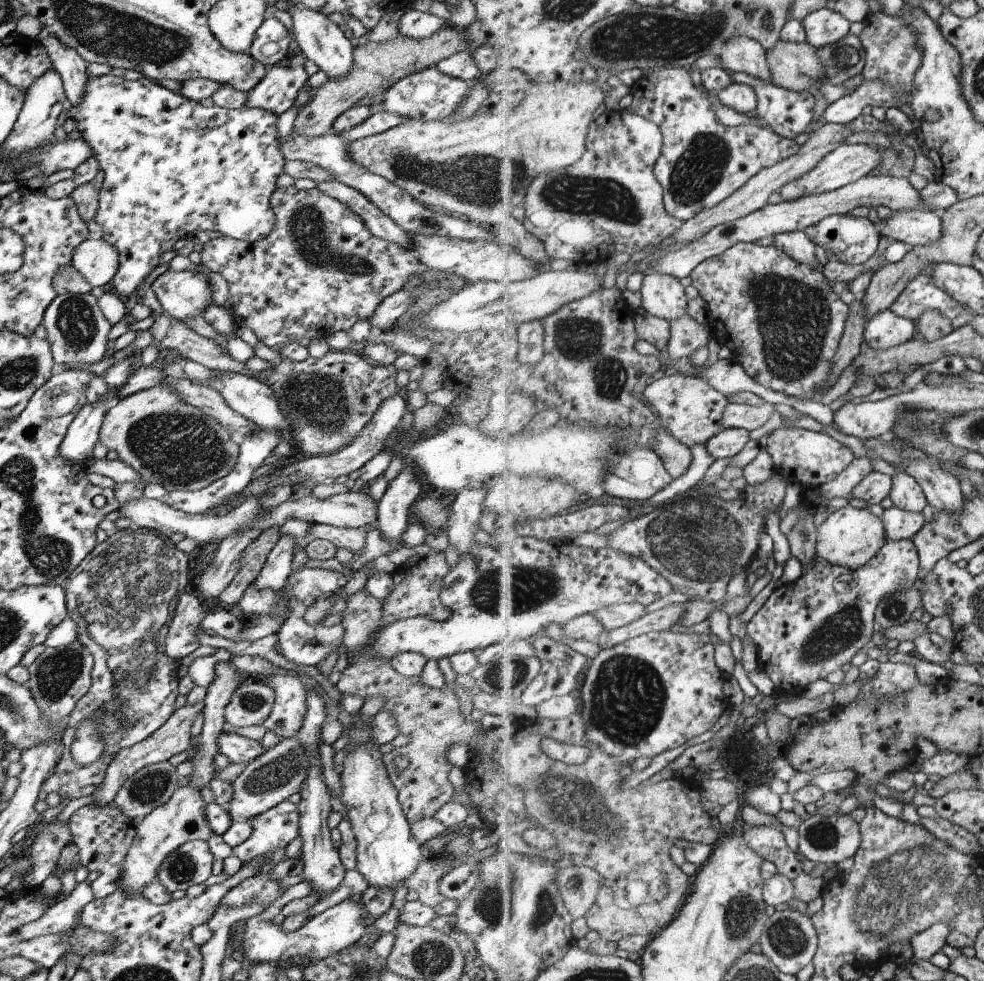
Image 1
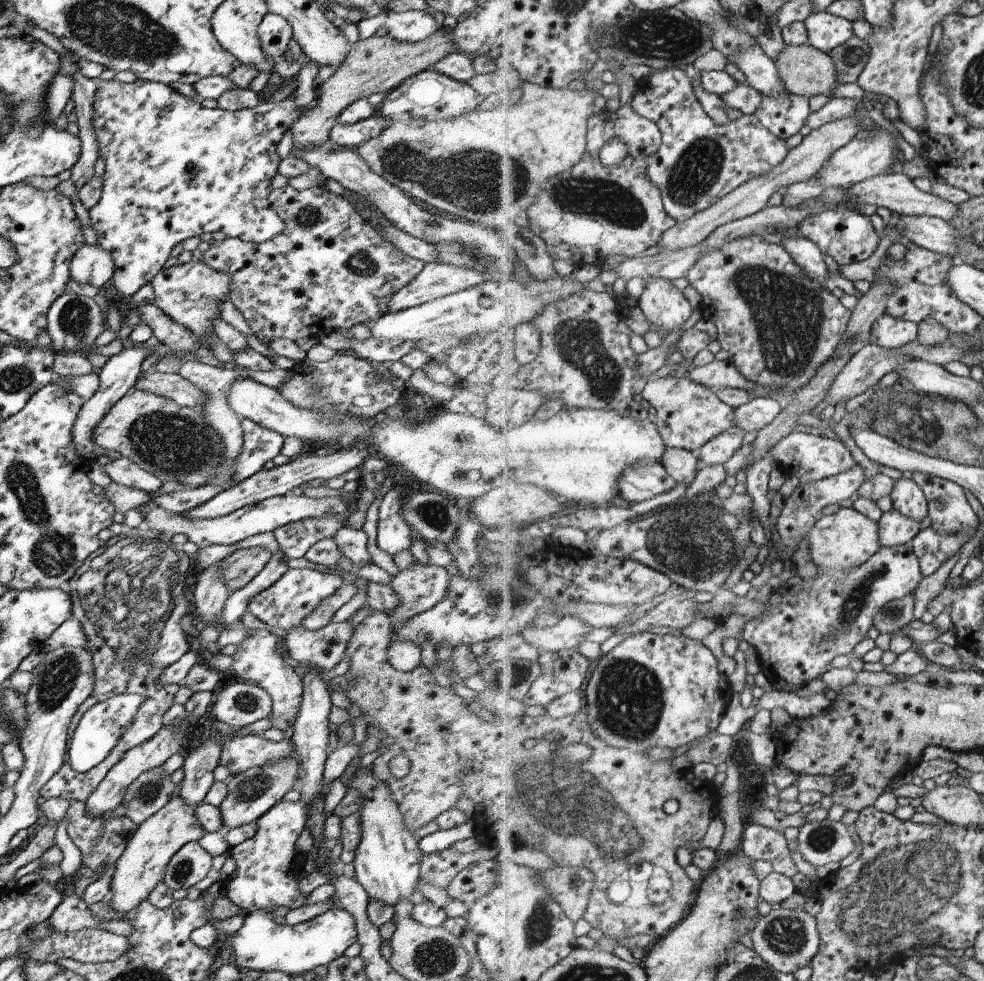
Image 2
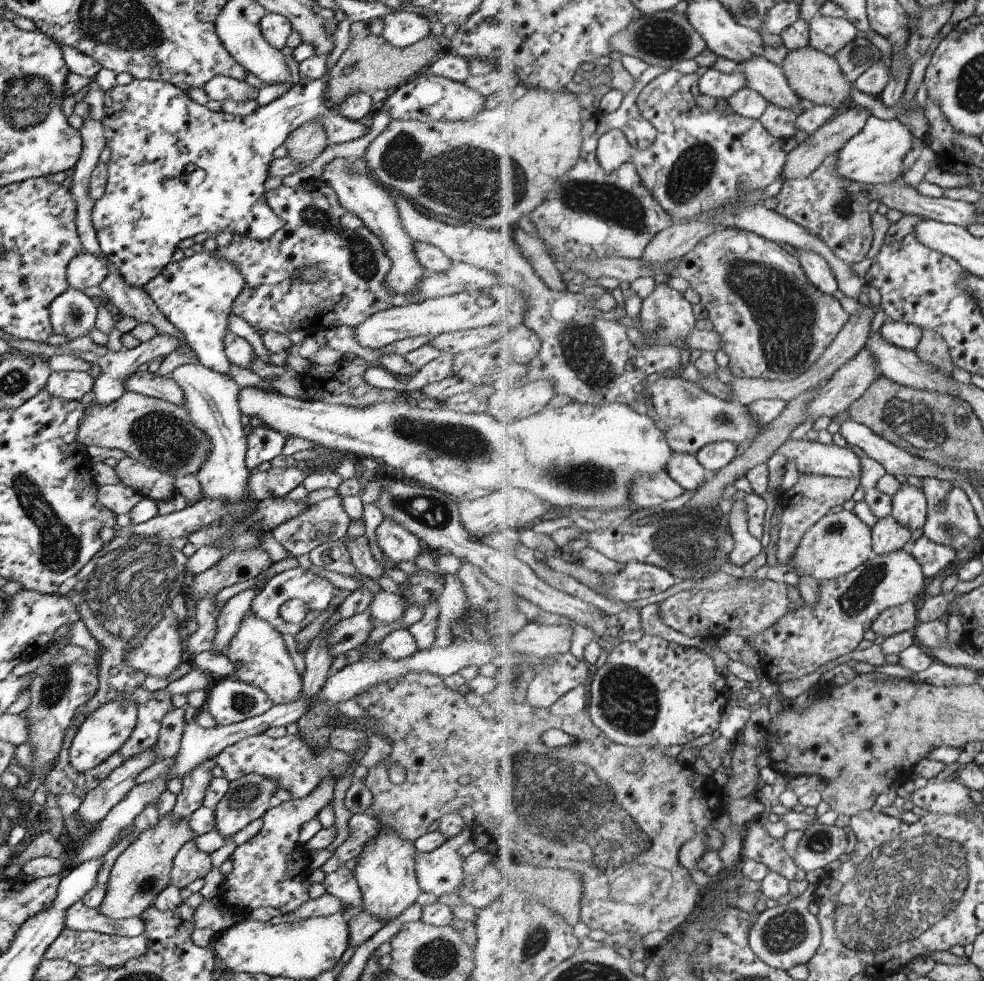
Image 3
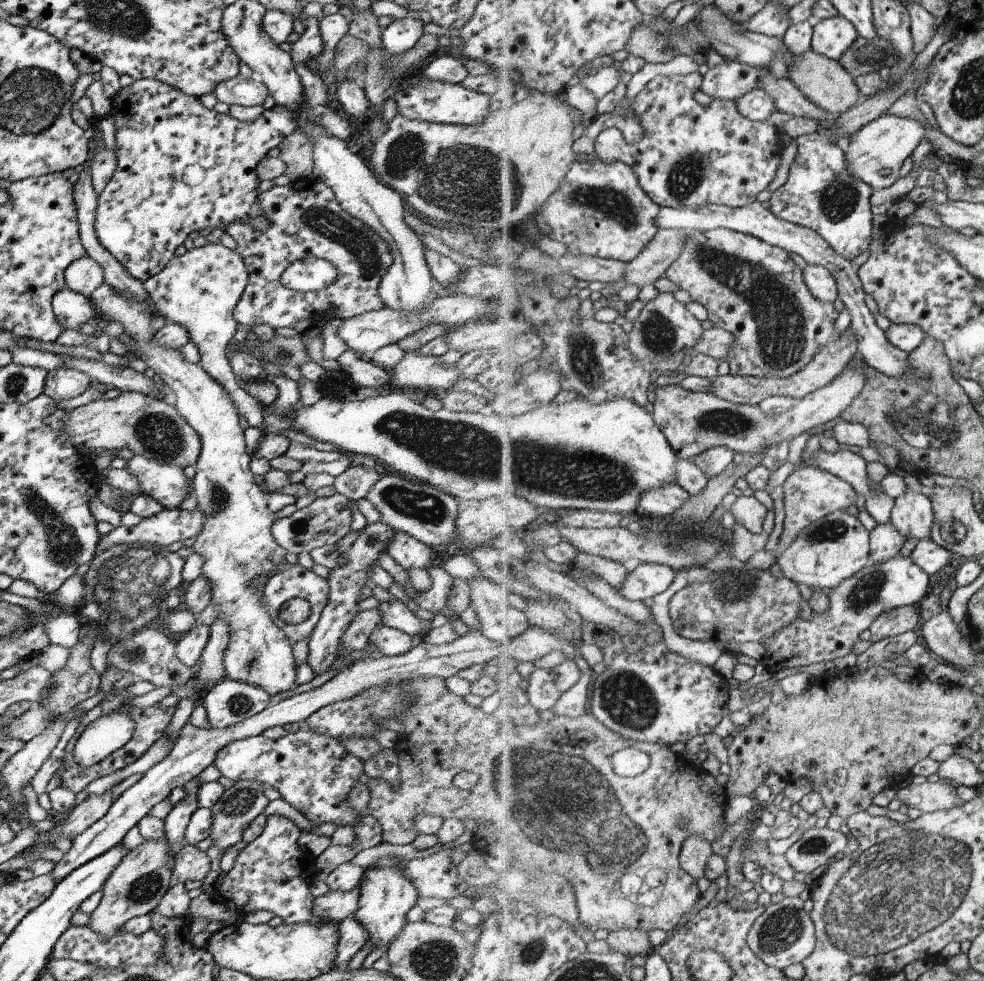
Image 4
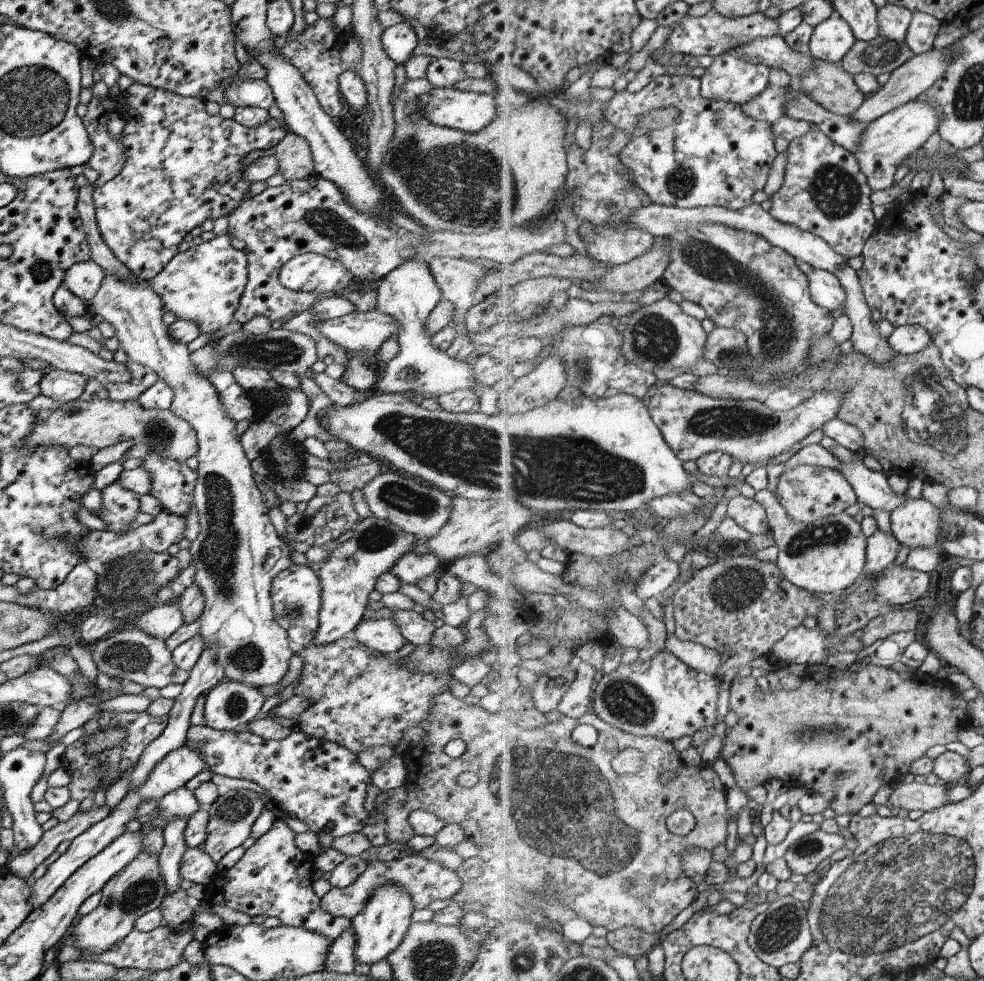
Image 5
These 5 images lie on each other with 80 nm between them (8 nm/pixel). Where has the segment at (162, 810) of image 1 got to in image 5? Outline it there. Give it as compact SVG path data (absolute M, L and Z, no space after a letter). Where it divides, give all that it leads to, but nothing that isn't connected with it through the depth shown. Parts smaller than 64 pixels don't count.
M141 848L129 864L102 885L99 904L91 912L75 919L69 935L74 947L80 950L79 959L90 960L119 942L132 929L132 923L138 916L158 908L165 894L166 888L158 871L158 854Z

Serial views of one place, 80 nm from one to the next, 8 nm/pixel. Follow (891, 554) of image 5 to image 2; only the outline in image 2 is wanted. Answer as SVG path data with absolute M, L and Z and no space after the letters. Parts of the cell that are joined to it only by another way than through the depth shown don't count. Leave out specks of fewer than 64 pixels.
M893 508L881 515L880 539L882 546L897 547L912 540L922 531L920 520L905 516Z

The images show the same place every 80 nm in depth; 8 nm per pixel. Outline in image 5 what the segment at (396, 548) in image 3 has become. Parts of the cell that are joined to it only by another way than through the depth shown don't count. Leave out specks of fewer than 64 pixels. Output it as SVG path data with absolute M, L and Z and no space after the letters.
M417 541L408 551L396 558L389 571L399 582L415 585L419 578L435 572L438 566L438 558L428 549L425 542Z

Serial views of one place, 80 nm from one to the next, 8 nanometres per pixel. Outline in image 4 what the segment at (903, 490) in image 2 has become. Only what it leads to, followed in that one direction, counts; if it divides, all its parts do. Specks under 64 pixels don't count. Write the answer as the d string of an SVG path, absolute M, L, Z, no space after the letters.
M905 491L904 495L896 498L891 521L904 537L916 538L918 542L931 539L934 525L933 500L920 492Z

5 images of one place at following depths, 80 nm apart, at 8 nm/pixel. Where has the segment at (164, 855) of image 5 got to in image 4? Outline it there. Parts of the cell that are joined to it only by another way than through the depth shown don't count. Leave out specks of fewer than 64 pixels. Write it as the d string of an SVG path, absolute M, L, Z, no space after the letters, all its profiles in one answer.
M195 777L189 779L183 786L184 797L178 800L164 817L163 831L166 838L169 850L172 852L172 860L176 852L185 844L184 842L184 828L189 822L192 812L198 806L196 798L198 788L202 783L197 781Z

